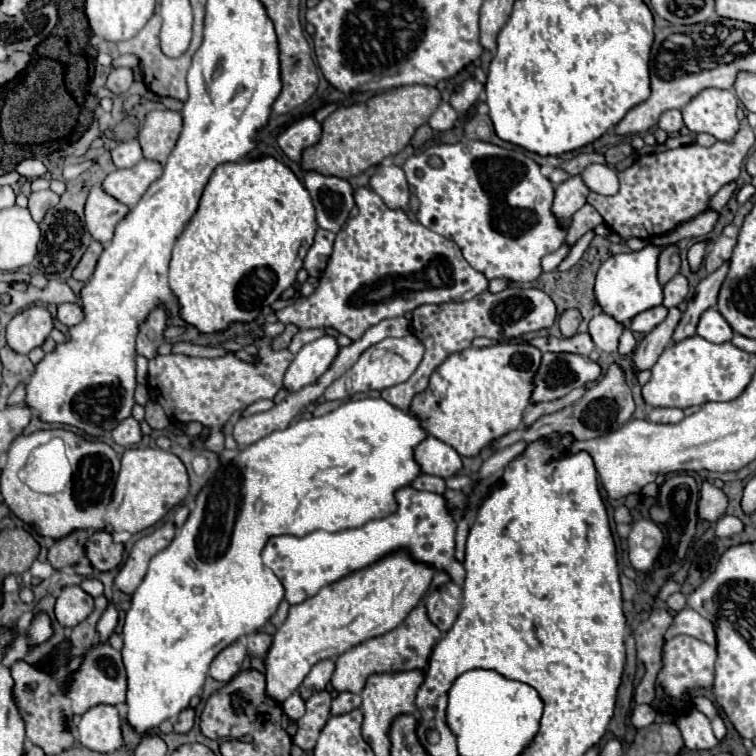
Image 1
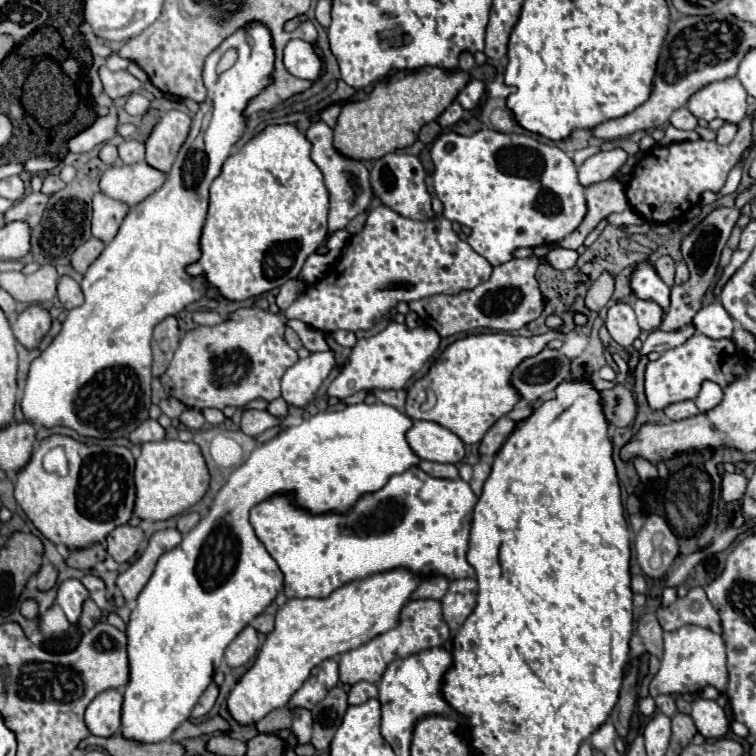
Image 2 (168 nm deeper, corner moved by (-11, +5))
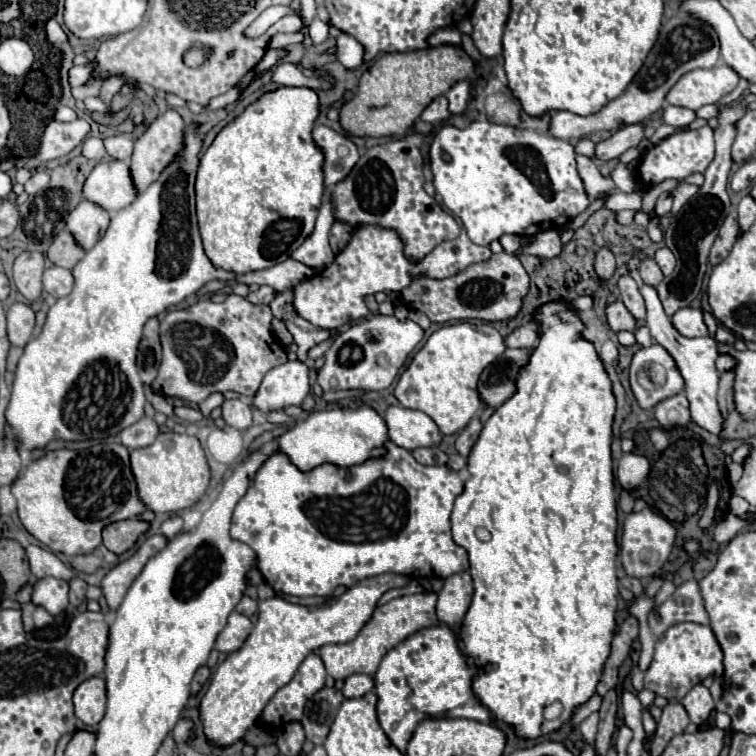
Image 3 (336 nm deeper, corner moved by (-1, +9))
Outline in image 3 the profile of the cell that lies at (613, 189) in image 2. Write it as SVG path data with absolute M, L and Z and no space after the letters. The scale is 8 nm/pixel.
M578 155L576 157L578 161L578 173L586 185L586 191L588 195L594 199L594 197L604 197L604 195L612 195L616 191L616 185L610 185L610 179L602 177L596 163L590 159L590 157L584 157L584 155Z

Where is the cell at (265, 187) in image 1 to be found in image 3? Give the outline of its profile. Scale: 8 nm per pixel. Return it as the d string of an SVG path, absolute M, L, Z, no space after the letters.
M278 87L274 91L266 91L254 103L250 103L236 119L232 119L226 127L222 127L222 131L214 137L212 145L202 153L198 175L196 175L196 211L198 211L198 225L200 225L200 235L204 241L204 251L216 267L236 271L236 273L266 269L270 265L286 261L292 255L292 251L300 247L302 241L312 233L320 203L322 203L322 195L324 195L324 171L322 171L324 151L312 139L312 129L314 129L318 113L320 113L318 93L310 87Z

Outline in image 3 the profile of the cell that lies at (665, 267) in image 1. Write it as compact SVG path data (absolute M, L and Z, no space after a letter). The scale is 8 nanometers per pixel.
M644 259L644 261L640 263L640 277L642 277L642 281L644 281L646 285L650 285L650 287L656 287L656 285L664 279L664 275L662 275L660 267L654 263L654 259Z

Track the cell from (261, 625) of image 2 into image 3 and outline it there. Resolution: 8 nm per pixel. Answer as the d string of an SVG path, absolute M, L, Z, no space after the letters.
M242 597L240 599L240 603L236 605L236 611L238 613L242 613L242 615L246 615L246 617L252 617L254 613L256 613L256 609L258 609L258 601L254 601L254 599L250 599L250 597Z

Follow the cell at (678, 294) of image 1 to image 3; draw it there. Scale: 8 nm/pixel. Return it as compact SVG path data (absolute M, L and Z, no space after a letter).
M668 247L658 249L658 251L654 253L654 259L656 259L656 263L660 265L660 269L662 269L662 273L664 273L664 275L670 275L670 273L674 271L676 257L674 257L674 253L672 253Z

